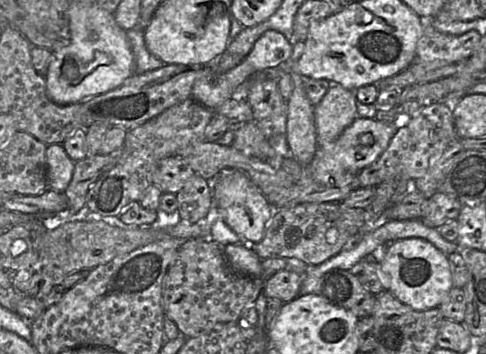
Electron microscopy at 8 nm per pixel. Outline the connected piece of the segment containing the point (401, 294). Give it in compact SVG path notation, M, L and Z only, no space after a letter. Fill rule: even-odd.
M421 238L399 239L388 244L378 264L378 277L384 290L416 311L439 307L453 288L448 257Z

